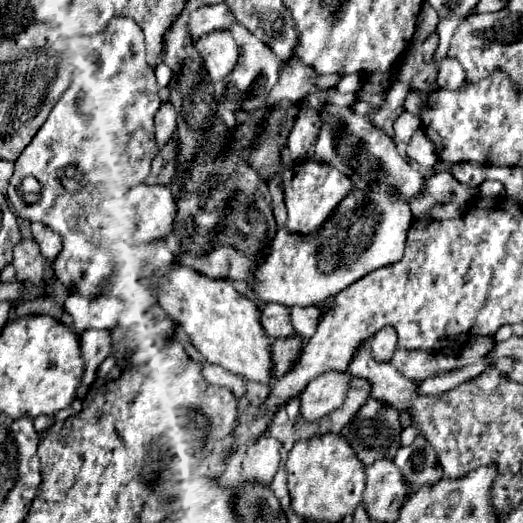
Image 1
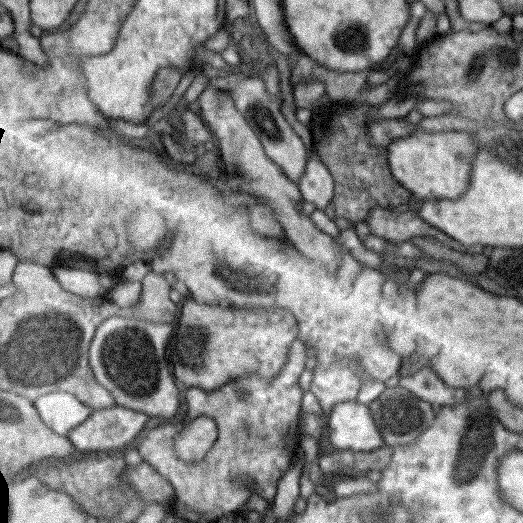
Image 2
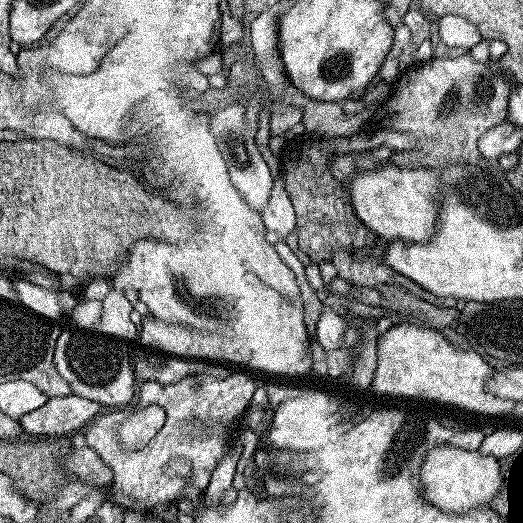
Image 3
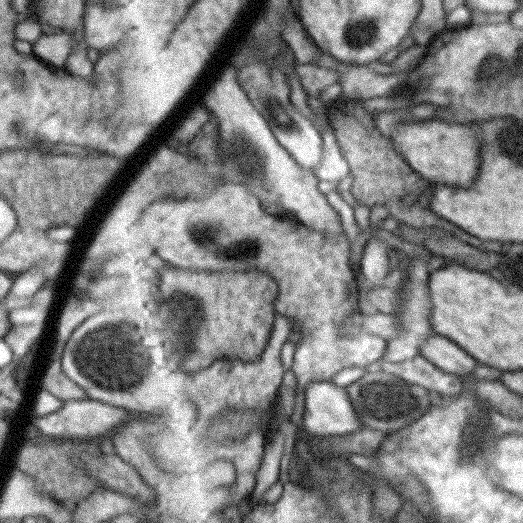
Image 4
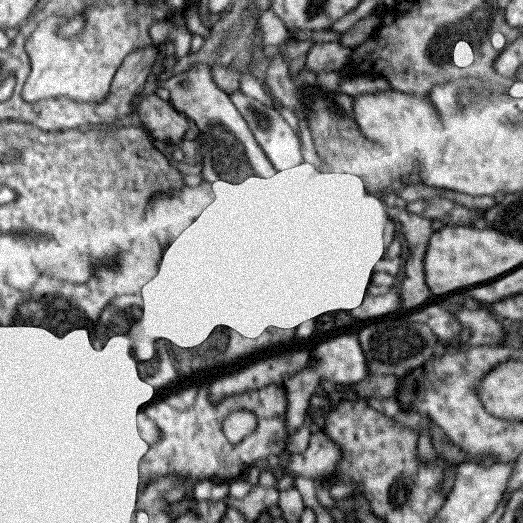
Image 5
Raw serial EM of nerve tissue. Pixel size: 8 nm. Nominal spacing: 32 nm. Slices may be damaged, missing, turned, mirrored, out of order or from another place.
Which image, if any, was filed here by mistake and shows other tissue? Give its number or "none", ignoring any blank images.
1

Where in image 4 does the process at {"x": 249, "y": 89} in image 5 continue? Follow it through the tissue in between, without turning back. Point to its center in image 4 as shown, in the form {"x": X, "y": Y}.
{"x": 281, "y": 87}

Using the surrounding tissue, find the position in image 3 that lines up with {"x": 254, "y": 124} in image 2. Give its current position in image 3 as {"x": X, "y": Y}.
{"x": 225, "y": 148}

